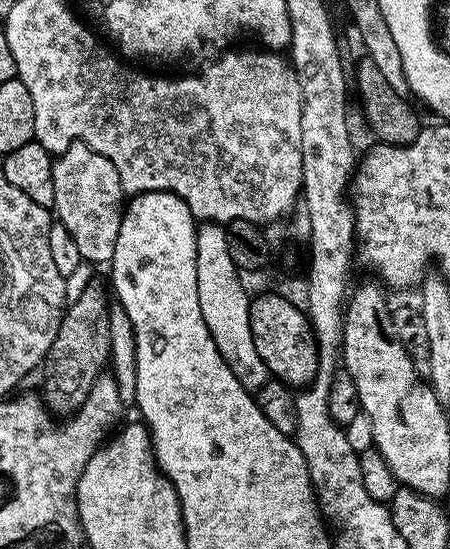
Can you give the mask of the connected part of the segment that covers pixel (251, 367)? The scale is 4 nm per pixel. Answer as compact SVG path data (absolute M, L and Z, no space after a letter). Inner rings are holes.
M228 258L199 259L196 274L200 314L204 314L204 322L208 322L208 334L212 334L216 350L220 350L224 362L228 362L228 370L236 374L240 386L244 386L252 394L257 393L258 388L271 379L271 374L264 366L264 358L256 354L256 342L252 338L250 325L252 296L251 293L246 293L246 288L242 285L243 277Z

